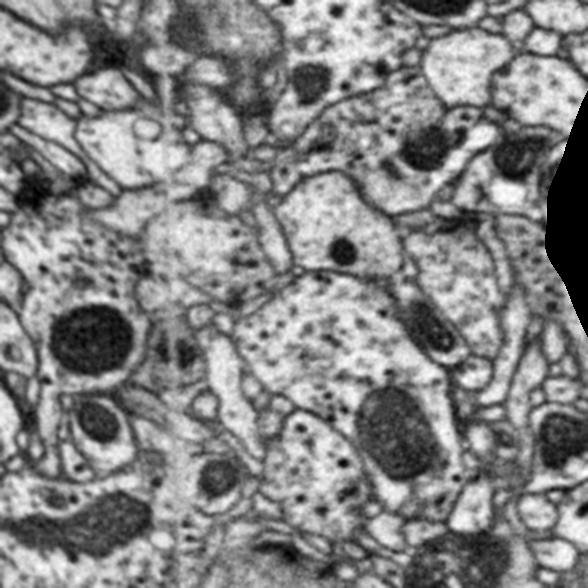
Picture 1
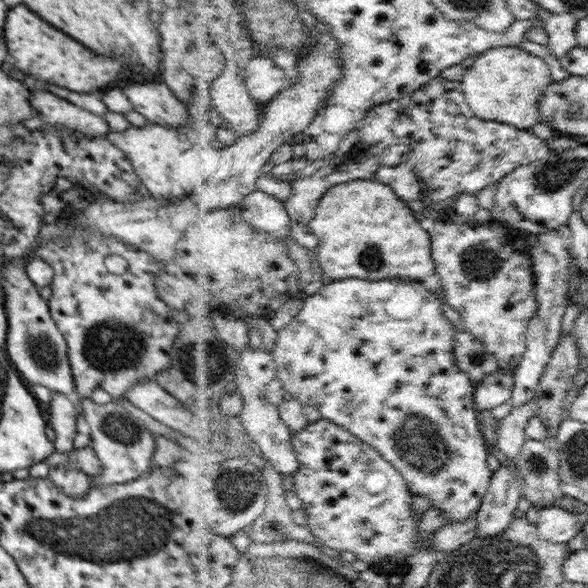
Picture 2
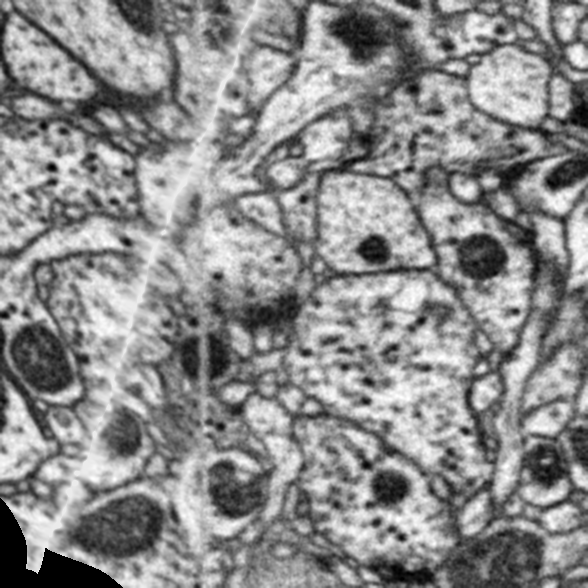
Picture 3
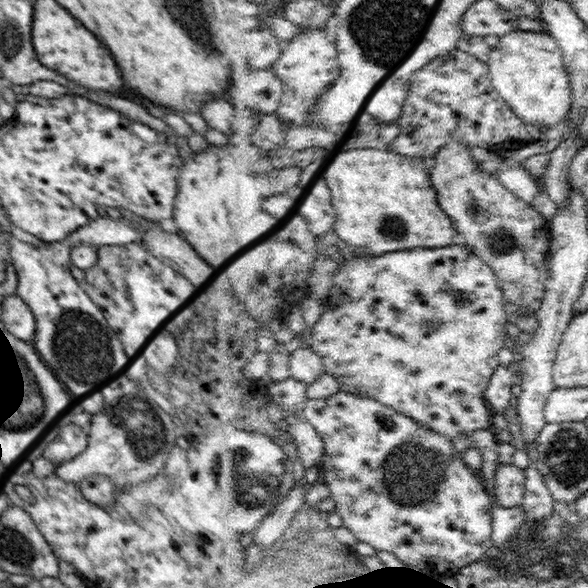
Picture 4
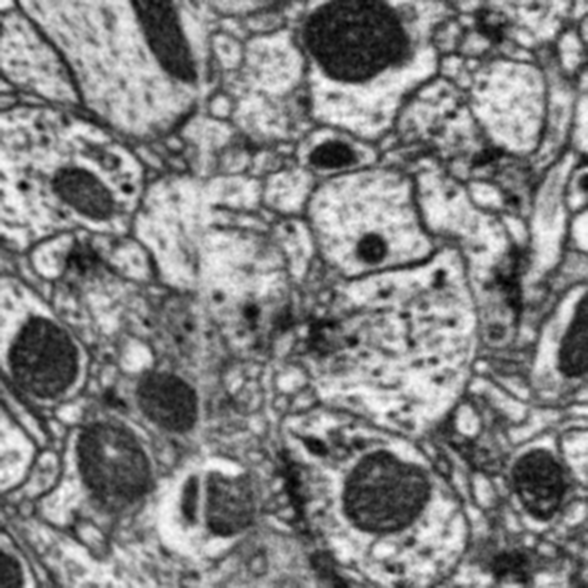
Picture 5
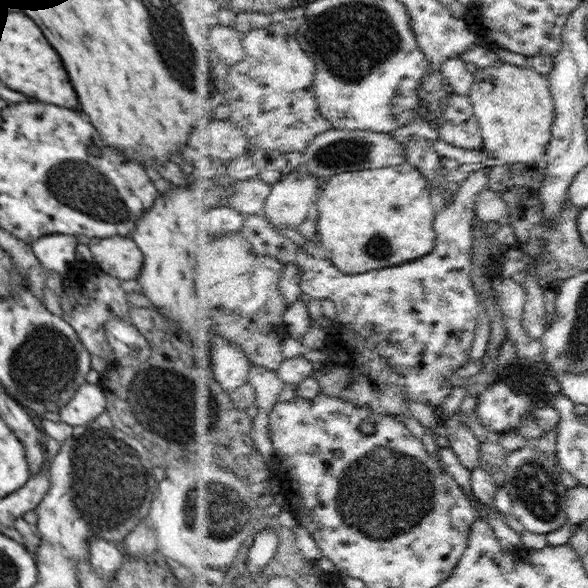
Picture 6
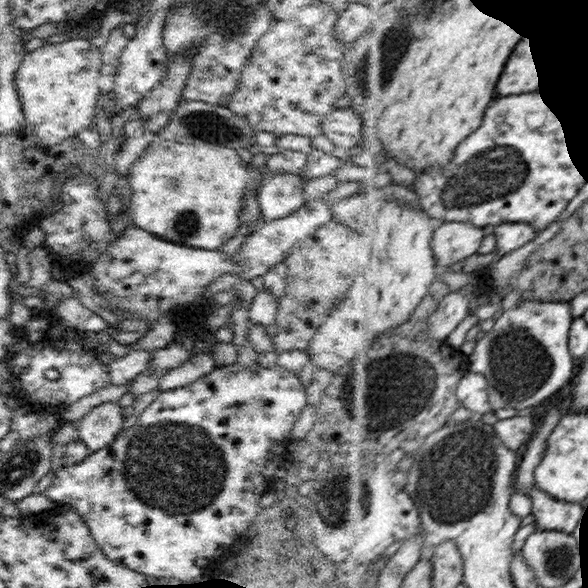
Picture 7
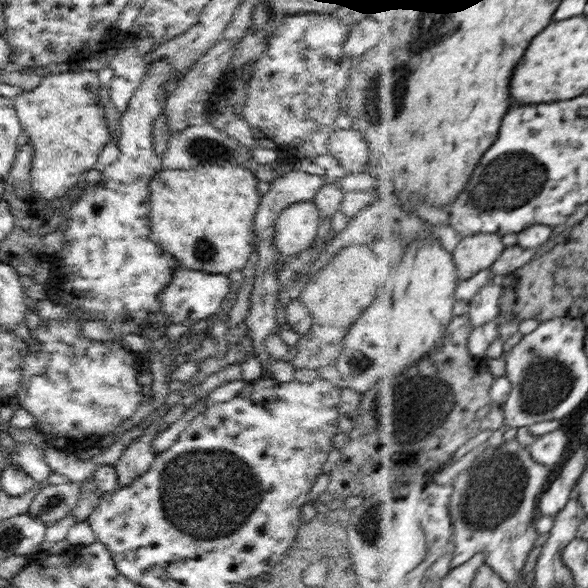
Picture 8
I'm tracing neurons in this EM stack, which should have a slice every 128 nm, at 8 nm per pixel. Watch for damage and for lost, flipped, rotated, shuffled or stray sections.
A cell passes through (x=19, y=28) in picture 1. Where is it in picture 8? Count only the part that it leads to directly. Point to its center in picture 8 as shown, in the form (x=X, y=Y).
(x=560, y=63)

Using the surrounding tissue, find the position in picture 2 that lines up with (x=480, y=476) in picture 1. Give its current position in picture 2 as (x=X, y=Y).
(x=503, y=492)

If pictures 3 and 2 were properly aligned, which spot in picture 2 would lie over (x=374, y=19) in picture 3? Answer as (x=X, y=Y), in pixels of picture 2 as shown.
(x=372, y=24)

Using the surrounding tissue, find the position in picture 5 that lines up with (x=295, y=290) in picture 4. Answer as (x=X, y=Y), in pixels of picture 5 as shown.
(x=276, y=315)

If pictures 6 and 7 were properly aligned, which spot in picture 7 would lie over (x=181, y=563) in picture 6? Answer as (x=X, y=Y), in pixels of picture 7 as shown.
(x=372, y=547)

